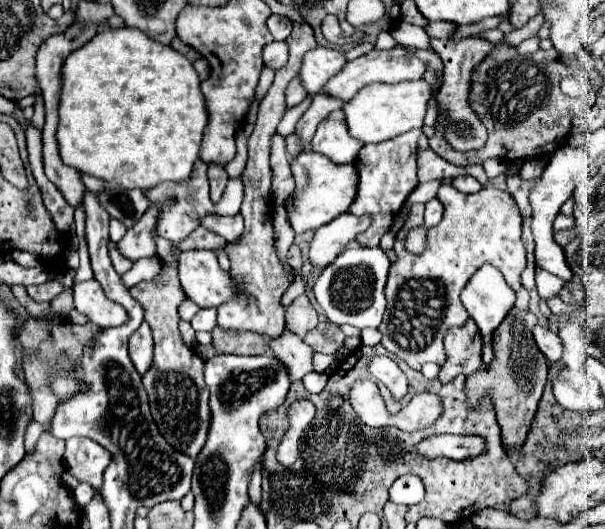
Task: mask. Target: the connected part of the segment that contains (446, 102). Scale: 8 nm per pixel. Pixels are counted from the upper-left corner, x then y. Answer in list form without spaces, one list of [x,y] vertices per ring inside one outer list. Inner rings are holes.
[[[471,36],[471,38],[463,38],[459,42],[453,42],[453,40],[437,40],[437,38],[429,38],[431,42],[431,48],[441,56],[443,60],[443,86],[439,90],[439,110],[441,112],[447,112],[449,114],[449,124],[445,126],[445,138],[449,142],[457,140],[455,144],[457,150],[463,150],[463,142],[465,140],[465,150],[479,150],[485,146],[485,140],[487,140],[487,132],[485,132],[485,126],[477,120],[477,116],[473,116],[473,110],[469,108],[469,102],[467,102],[467,92],[469,92],[469,76],[473,72],[473,68],[477,68],[477,64],[491,52],[493,44],[489,40],[483,40],[481,36]]]

